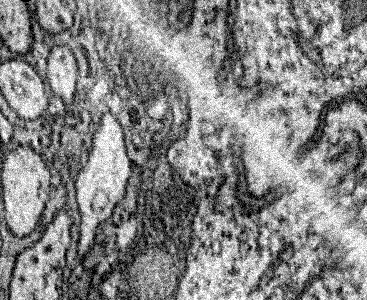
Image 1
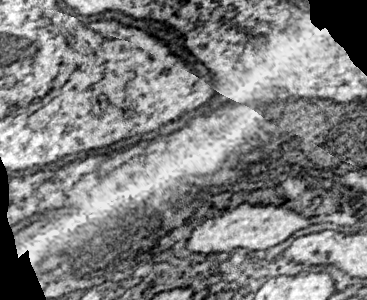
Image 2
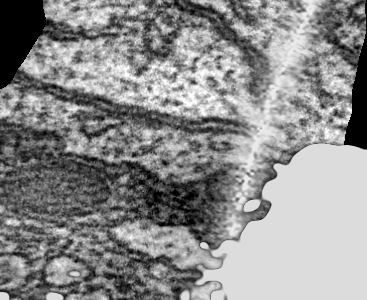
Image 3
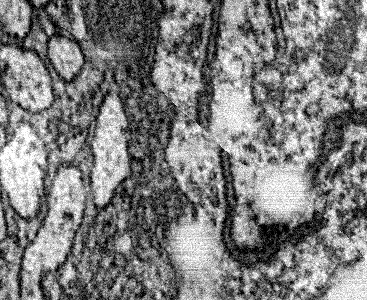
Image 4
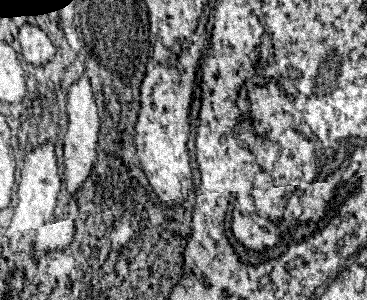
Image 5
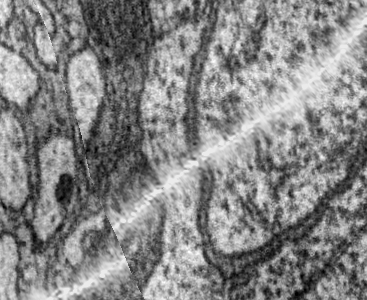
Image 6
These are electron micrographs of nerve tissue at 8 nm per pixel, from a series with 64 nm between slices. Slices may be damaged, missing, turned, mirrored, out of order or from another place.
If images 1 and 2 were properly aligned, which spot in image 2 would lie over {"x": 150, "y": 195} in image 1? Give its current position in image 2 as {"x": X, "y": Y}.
{"x": 252, "y": 174}

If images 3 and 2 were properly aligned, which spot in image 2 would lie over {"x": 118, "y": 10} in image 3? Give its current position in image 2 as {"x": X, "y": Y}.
{"x": 59, "y": 68}

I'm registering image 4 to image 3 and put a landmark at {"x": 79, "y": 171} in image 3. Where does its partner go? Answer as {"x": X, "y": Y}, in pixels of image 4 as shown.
{"x": 144, "y": 42}

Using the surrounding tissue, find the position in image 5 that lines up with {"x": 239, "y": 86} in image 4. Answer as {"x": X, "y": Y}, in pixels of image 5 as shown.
{"x": 234, "y": 101}

